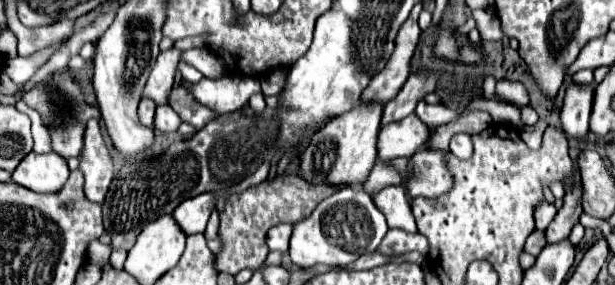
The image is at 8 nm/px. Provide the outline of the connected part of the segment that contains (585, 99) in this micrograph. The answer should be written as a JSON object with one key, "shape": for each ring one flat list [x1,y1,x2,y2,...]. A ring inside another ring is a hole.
{"shape":[[574,84,568,88,566,98,564,98,564,108,560,112,560,122,562,130,576,140,582,140,590,128,590,110,592,110,592,96,594,90,592,86,586,84]]}

